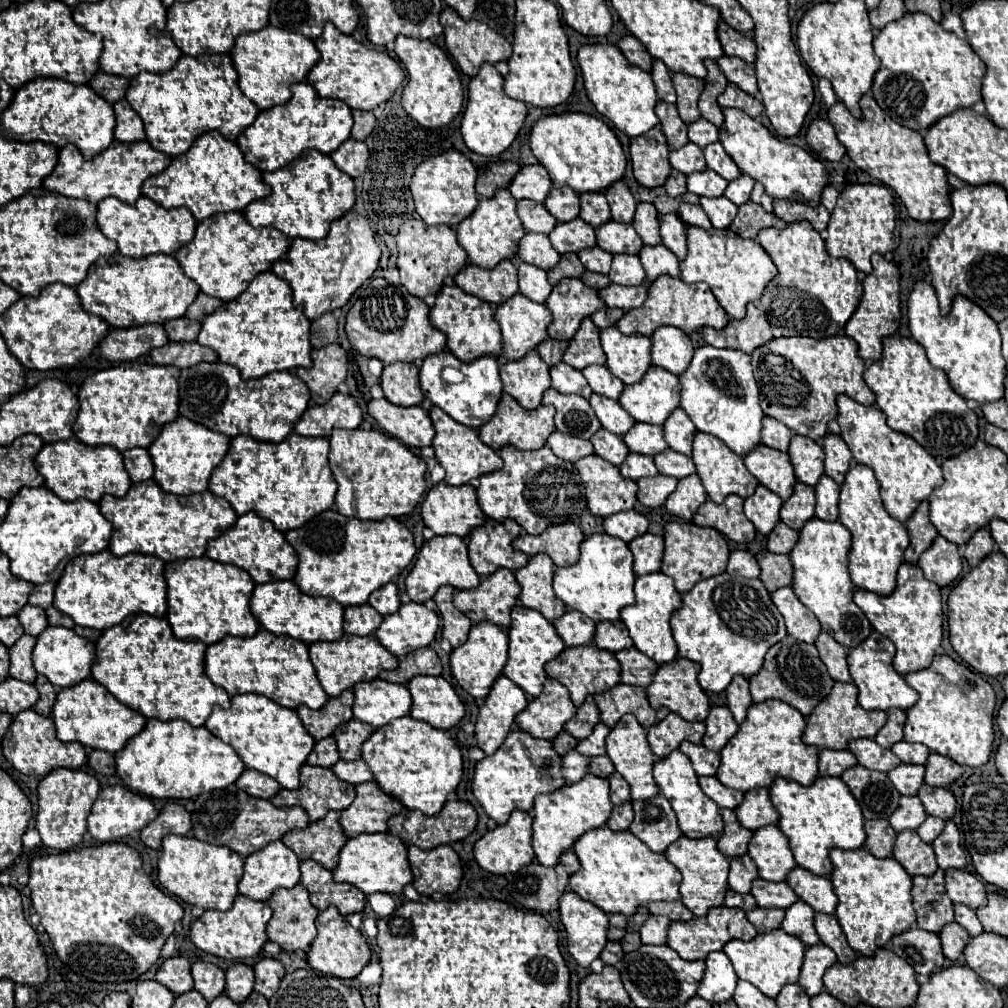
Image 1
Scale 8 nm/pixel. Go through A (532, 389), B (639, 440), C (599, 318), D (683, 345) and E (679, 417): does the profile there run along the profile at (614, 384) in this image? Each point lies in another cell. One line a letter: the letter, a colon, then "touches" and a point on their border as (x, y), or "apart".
A: apart
B: apart
C: apart
D: apart
E: apart

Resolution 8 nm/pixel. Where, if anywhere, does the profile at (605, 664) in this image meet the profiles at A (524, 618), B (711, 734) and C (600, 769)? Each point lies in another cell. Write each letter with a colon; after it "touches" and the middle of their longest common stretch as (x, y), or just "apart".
A: touches (551, 660)
B: apart
C: apart

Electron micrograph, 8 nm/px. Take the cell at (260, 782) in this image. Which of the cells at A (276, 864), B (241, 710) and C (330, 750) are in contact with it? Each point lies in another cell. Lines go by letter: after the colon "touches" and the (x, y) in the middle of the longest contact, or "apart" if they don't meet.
A: apart
B: touches (265, 774)
C: apart

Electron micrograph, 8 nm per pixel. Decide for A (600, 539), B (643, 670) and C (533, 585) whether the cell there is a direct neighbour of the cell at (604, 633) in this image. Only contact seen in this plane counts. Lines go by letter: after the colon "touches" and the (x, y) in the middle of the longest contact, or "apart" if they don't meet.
A: touches (607, 620)
B: touches (622, 649)
C: apart

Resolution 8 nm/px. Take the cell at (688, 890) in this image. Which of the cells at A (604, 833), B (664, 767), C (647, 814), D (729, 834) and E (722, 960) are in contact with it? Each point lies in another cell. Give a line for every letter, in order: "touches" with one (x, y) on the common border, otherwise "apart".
A: touches (678, 872)
B: touches (698, 838)
C: touches (672, 842)
D: touches (719, 850)
E: apart

